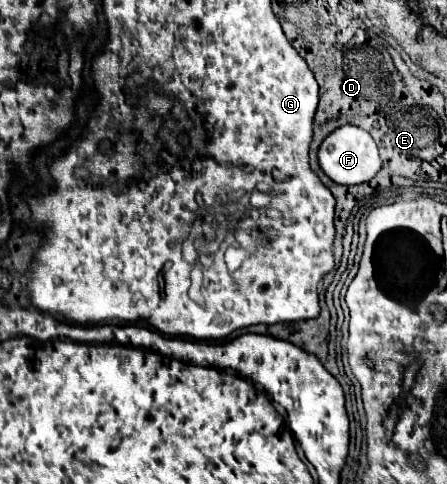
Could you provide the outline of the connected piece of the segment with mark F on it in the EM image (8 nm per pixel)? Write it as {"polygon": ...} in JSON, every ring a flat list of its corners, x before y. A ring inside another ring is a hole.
{"polygon":[[340,126,336,132,332,132,330,136,324,138,324,142,318,148,318,164,322,168,322,172,336,184,362,184,372,180,378,170,382,168,382,160,378,156,378,148,372,140,372,136,358,128,358,126]]}

